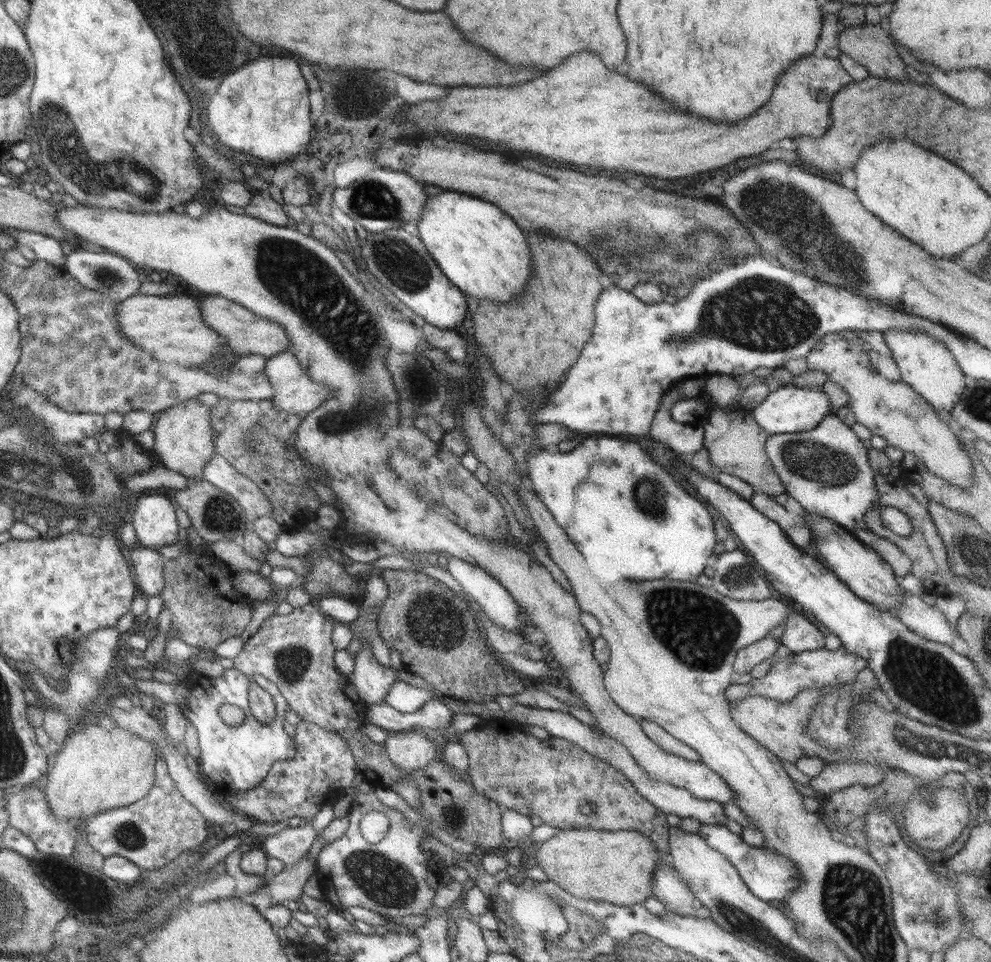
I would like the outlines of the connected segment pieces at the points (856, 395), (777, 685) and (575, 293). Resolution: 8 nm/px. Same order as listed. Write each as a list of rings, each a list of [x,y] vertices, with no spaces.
[[[829,332],[817,341],[805,359],[808,369],[827,373],[827,380],[841,386],[849,395],[847,406],[853,411],[855,421],[869,429],[871,435],[881,437],[887,445],[899,448],[904,454],[913,454],[931,475],[963,490],[971,486],[974,469],[970,457],[947,424],[942,422],[941,416],[910,385],[901,380],[889,382],[877,374],[859,342]]]
[[[823,647],[799,653],[790,652],[783,659],[771,665],[769,672],[765,676],[751,678],[745,684],[733,681],[725,689],[724,695],[728,701],[739,701],[743,697],[759,695],[785,704],[789,703],[793,697],[797,696],[799,692],[803,692],[803,690],[854,681],[857,673],[866,666],[867,660],[845,650],[843,647],[839,647],[835,651]]]
[[[523,229],[522,233],[531,252],[531,275],[523,287],[523,294],[501,304],[479,299],[472,316],[473,337],[476,346],[479,345],[479,351],[489,359],[495,375],[510,384],[516,392],[532,398],[535,394],[550,394],[561,381],[559,378],[563,378],[563,372],[575,364],[583,345],[591,336],[593,308],[603,288],[599,283],[601,269],[583,247],[545,231]]]

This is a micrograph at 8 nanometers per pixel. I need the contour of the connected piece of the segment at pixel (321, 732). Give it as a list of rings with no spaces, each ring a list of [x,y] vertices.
[[[302,719],[294,726],[293,742],[297,750],[295,755],[275,761],[259,785],[225,795],[224,800],[240,814],[263,823],[287,820],[293,816],[311,821],[321,806],[331,805],[341,795],[354,791],[358,782],[354,756],[349,744],[339,733]]]

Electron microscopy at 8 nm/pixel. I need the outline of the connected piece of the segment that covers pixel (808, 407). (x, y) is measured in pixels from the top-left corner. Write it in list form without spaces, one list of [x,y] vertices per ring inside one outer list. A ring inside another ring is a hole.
[[[787,384],[777,388],[775,392],[769,392],[769,395],[749,414],[759,427],[770,435],[812,430],[831,413],[829,398],[823,394],[820,386],[809,389]]]

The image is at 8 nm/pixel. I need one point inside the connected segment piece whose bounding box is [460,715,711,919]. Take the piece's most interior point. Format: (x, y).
(567, 788)

